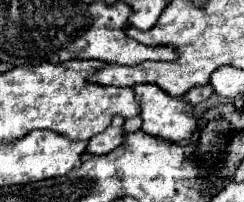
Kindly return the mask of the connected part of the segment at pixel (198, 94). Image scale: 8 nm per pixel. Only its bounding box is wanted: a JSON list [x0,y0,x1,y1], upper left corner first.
[182,84,212,106]

